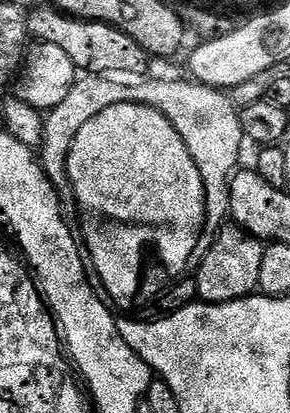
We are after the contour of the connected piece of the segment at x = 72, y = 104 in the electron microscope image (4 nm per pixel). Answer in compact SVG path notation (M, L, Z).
M84 74L76 81L76 85L66 94L66 98L58 106L54 106L51 112L44 116L44 143L38 152L38 159L44 166L44 172L48 175L48 180L56 187L56 192L60 195L60 206L64 210L65 220L72 222L77 219L76 200L72 196L72 187L68 181L68 159L70 158L70 146L74 146L74 138L78 138L78 130L90 122L90 118L95 118L97 114L102 114L110 106L119 104L145 104L151 108L157 108L182 134L182 142L190 150L190 158L194 158L194 164L198 166L198 174L202 174L202 182L206 190L206 218L204 219L204 235L201 236L198 246L194 246L192 264L198 265L206 254L210 254L210 246L214 246L216 233L224 227L230 216L230 186L234 173L241 167L240 151L246 145L246 137L242 130L240 114L232 105L231 95L227 91L211 88L205 84L197 84L191 79L185 80L144 80L148 78L132 78L129 84L123 84L123 79L115 75L98 76L95 74Z

